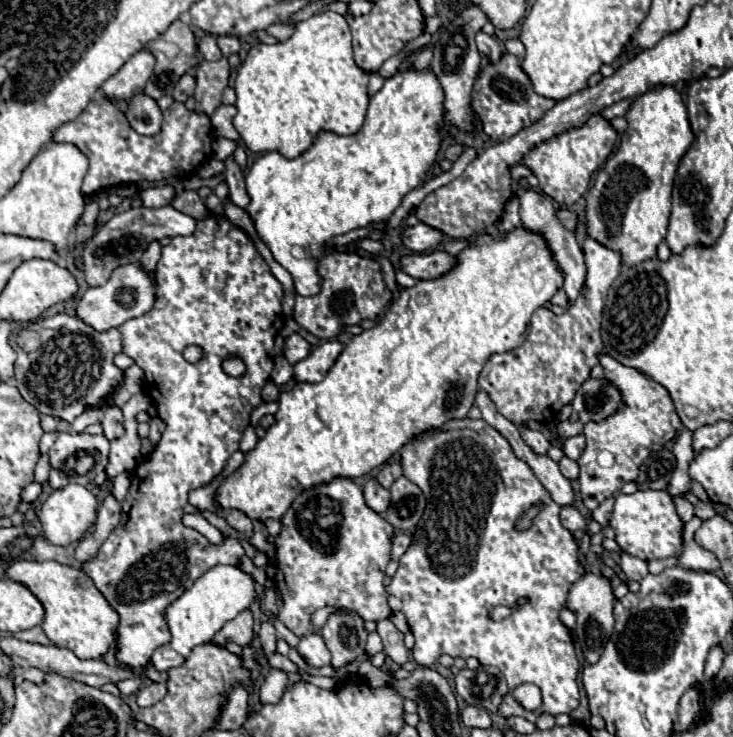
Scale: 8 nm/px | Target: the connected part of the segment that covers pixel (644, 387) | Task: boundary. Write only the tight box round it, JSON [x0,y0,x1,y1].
[577,354,683,510]

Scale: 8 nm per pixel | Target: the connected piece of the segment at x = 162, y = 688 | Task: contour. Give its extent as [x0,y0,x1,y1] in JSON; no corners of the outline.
[136,672,167,707]

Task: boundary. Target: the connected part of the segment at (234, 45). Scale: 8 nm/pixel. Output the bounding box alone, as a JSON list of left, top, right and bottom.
[217,36,239,58]

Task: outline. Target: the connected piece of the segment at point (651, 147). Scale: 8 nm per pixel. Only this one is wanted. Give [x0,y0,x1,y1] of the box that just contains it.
[587,86,695,266]

